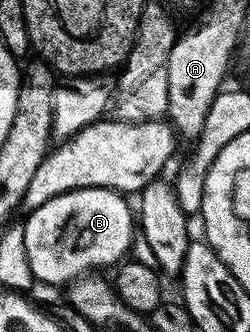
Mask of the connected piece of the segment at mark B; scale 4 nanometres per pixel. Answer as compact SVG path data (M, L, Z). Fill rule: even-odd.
M82 188L81 190L71 190L62 196L54 196L50 200L46 200L46 204L42 204L42 208L31 211L27 215L28 219L22 222L24 227L24 235L26 236L26 256L30 260L30 272L33 279L37 283L45 282L48 286L61 286L67 287L69 284L76 281L77 278L83 278L89 272L96 272L99 266L112 266L115 267L117 263L125 257L124 254L132 246L132 230L134 234L134 210L128 207L129 199L125 195L119 194L116 190L107 190L106 188Z

